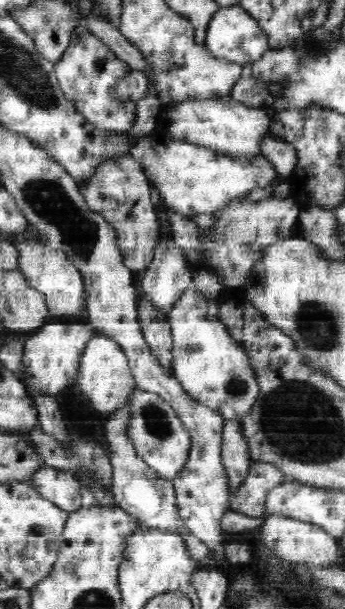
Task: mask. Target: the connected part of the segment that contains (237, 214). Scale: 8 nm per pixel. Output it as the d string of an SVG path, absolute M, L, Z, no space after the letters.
M270 196L260 203L246 203L246 199L232 198L222 209L222 217L218 219L218 231L214 237L206 237L202 247L206 247L206 257L214 263L213 273L220 277L223 283L230 286L243 286L252 266L263 254L261 249L270 242L292 236L292 227L299 221L300 206L290 197L278 199Z

